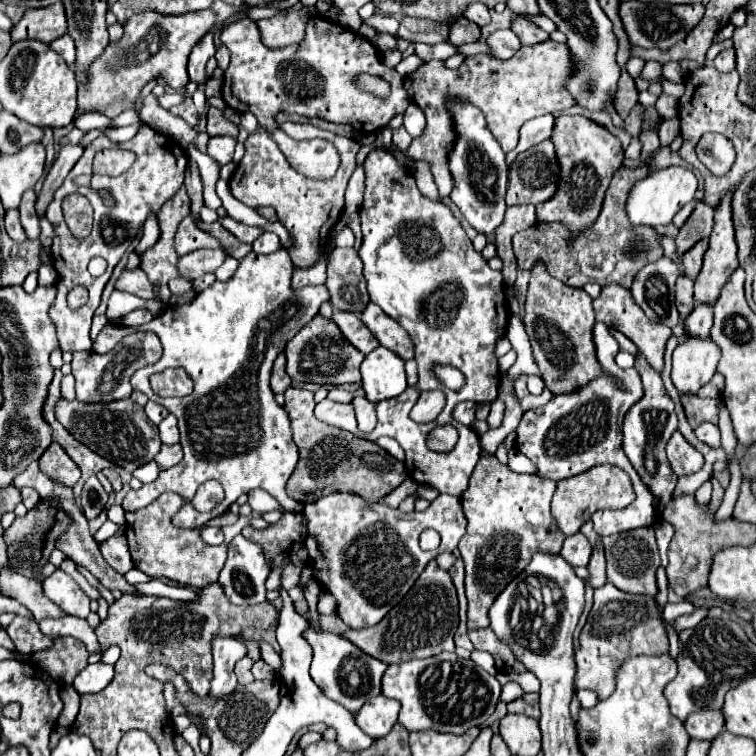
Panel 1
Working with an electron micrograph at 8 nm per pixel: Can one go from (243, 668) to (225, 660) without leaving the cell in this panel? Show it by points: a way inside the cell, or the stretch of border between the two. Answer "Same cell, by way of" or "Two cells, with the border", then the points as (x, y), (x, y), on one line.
Two cells, with the border (238, 685), (238, 679), (236, 678), (234, 668), (237, 664), (237, 661), (240, 661), (244, 656), (246, 656)

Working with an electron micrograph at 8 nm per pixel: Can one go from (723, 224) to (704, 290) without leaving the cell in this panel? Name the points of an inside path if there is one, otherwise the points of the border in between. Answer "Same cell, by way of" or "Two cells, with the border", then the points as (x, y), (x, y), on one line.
Same cell, by way of (723, 253), (706, 285)

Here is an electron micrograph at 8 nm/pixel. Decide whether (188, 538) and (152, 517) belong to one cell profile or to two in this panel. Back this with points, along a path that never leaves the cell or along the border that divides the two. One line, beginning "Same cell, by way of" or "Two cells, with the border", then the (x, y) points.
Same cell, by way of (161, 544)

